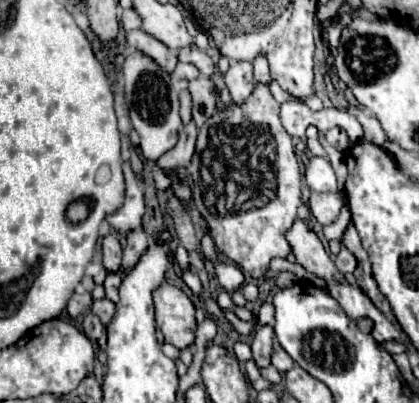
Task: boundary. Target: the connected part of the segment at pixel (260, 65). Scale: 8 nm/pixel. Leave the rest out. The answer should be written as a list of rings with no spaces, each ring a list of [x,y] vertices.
[[[258,56],[258,58],[254,58],[252,64],[254,64],[254,80],[258,84],[270,84],[272,78],[268,74],[268,62],[266,62],[266,58],[264,56]]]

